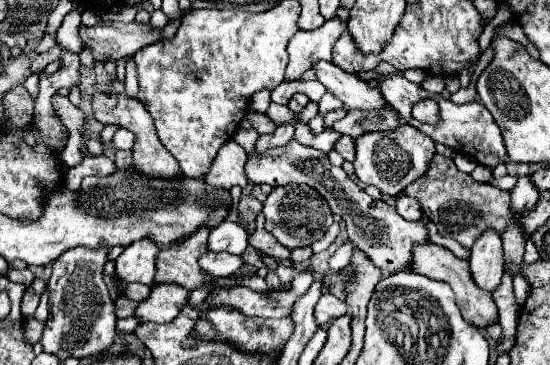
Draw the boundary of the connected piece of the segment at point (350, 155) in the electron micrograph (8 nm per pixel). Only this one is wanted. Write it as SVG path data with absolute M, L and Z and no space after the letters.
M342 135L336 145L334 145L334 151L338 151L344 161L354 161L354 139L348 137L348 135Z

